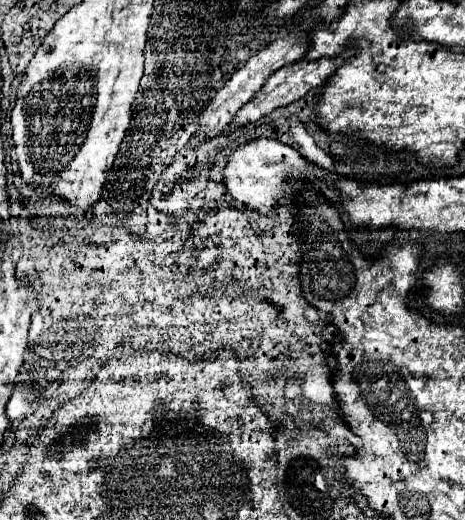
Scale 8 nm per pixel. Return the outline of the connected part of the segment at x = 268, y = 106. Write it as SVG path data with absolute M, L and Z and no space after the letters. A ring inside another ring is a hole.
M321 58L321 60L317 60L317 62L297 60L295 64L277 70L277 72L263 84L263 88L253 96L253 100L251 100L249 104L245 104L245 106L235 114L235 118L231 120L231 124L227 126L227 130L225 130L223 134L231 134L231 132L235 132L235 130L239 130L239 128L243 128L243 126L247 126L247 124L257 122L259 118L267 116L269 112L273 112L273 110L277 110L277 108L283 108L283 106L289 106L289 104L297 102L297 100L303 98L311 88L321 86L321 84L333 74L333 70L335 70L339 64L341 64L341 58Z

